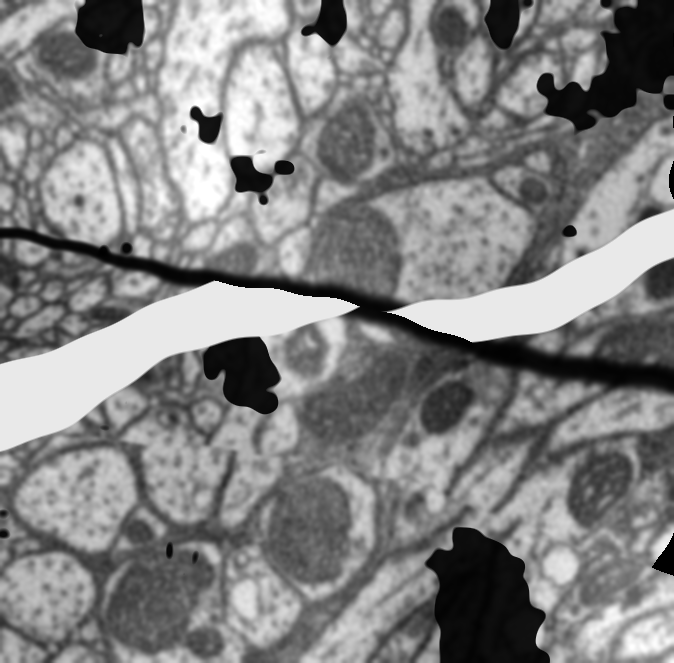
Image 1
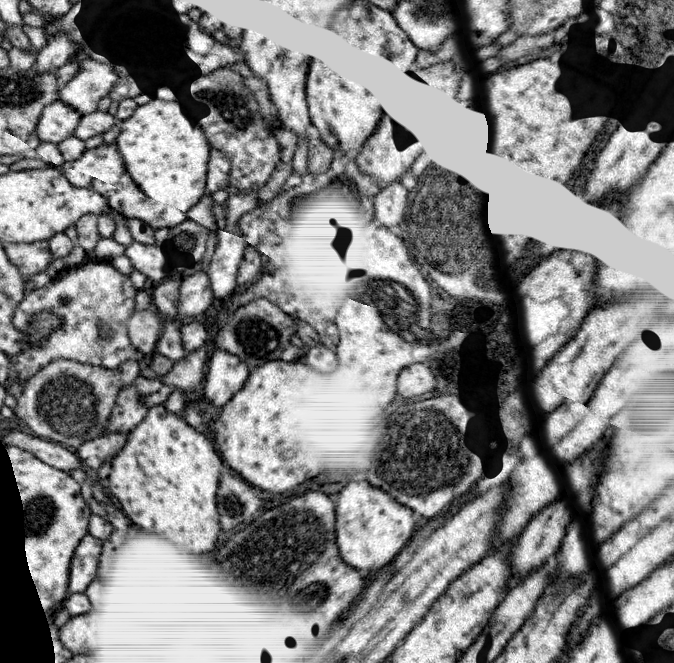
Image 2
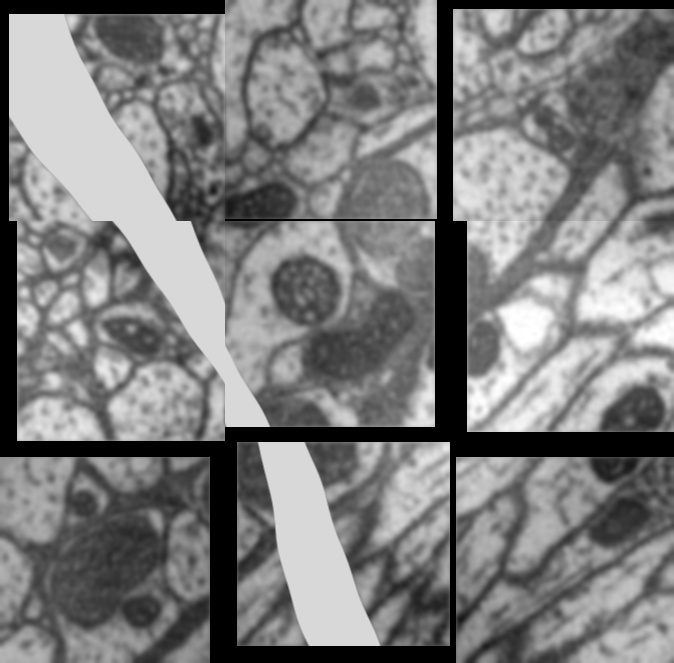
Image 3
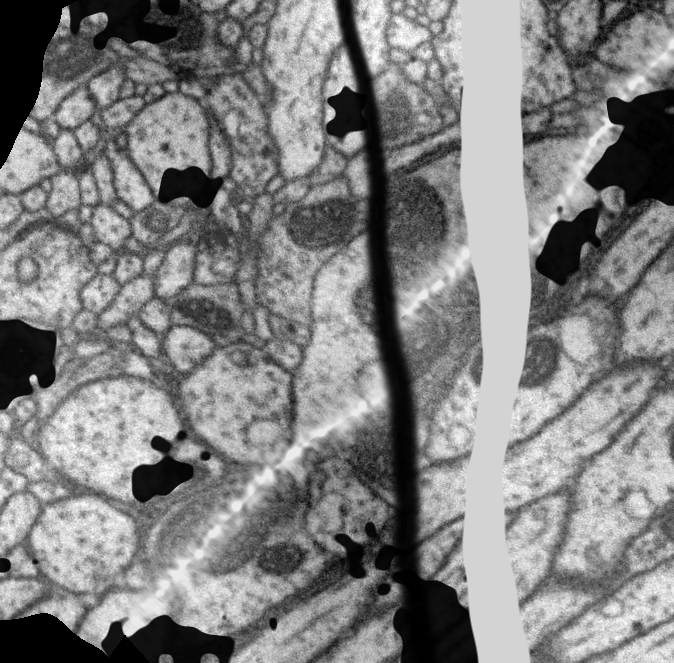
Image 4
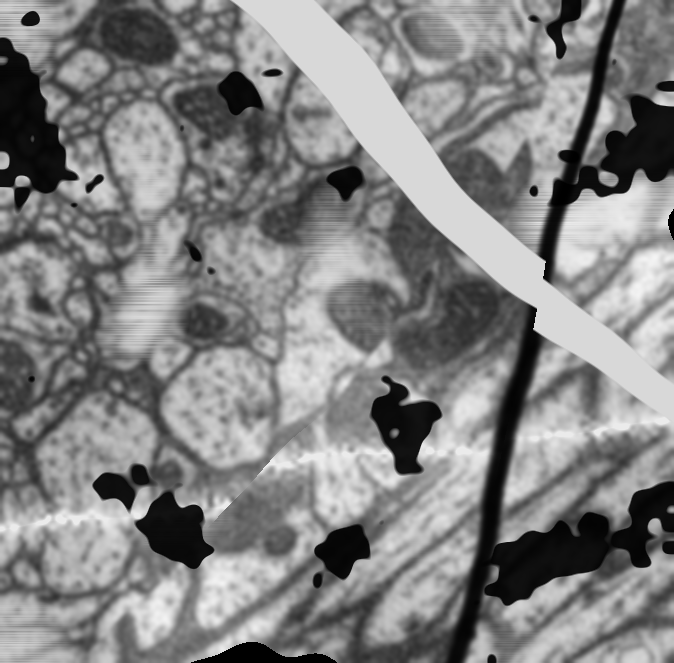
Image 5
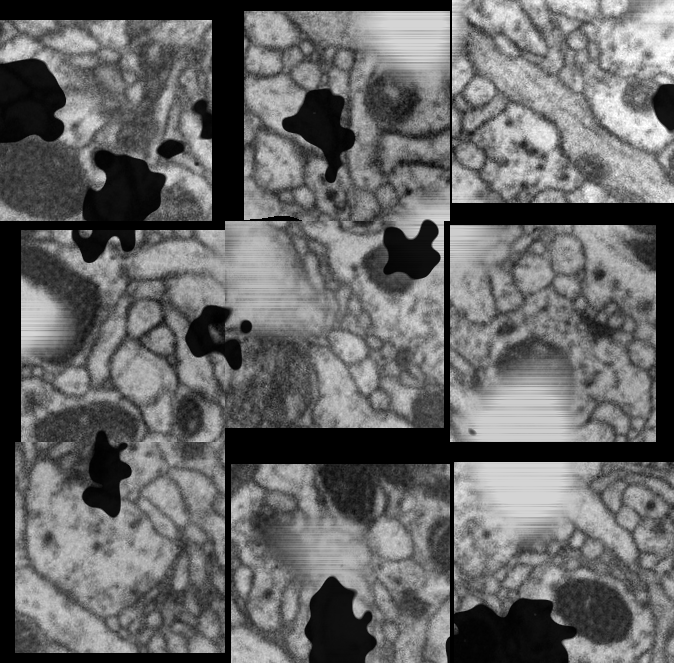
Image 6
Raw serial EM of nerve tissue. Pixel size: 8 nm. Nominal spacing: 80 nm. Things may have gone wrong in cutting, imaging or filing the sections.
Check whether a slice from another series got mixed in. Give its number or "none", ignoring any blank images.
6

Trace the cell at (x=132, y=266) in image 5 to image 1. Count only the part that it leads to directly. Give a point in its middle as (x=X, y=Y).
(x=31, y=326)

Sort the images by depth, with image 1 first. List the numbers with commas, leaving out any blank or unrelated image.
1, 4, 3, 2, 5

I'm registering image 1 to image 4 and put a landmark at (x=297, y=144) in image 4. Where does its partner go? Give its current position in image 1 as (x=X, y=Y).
(x=206, y=177)

